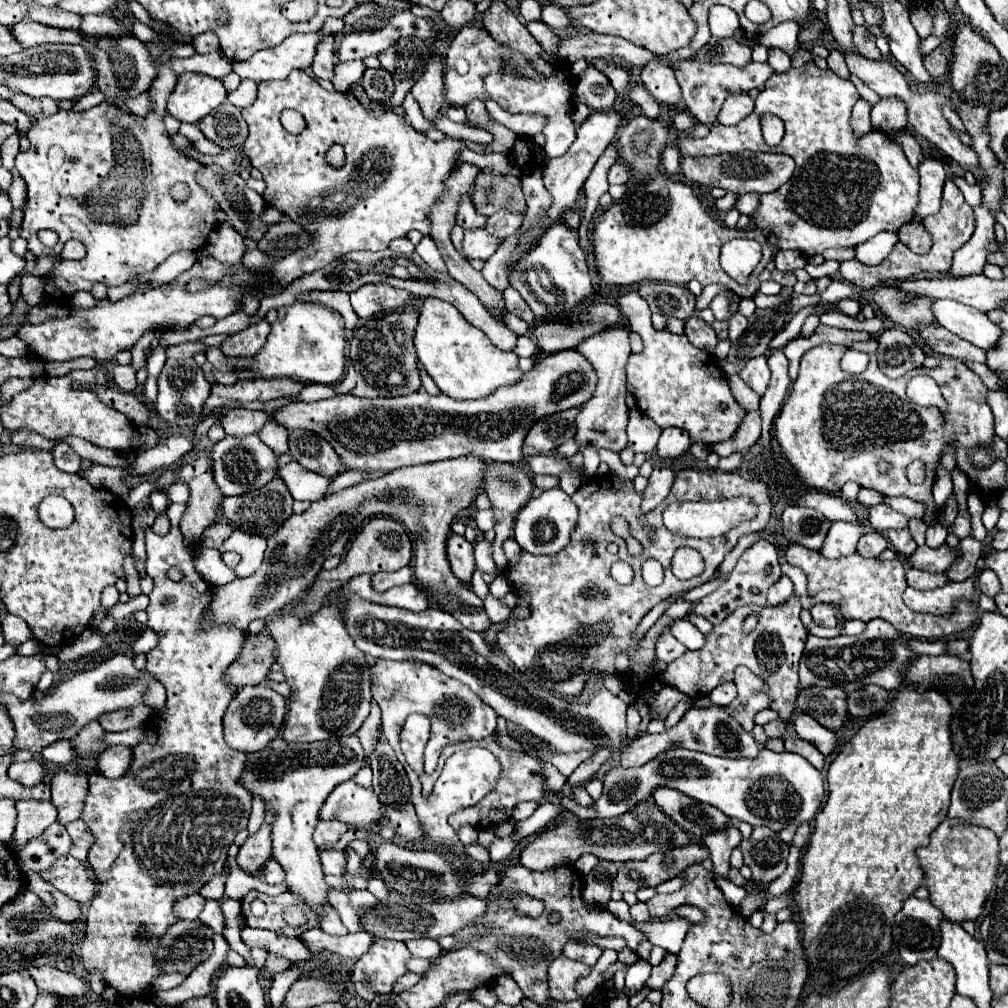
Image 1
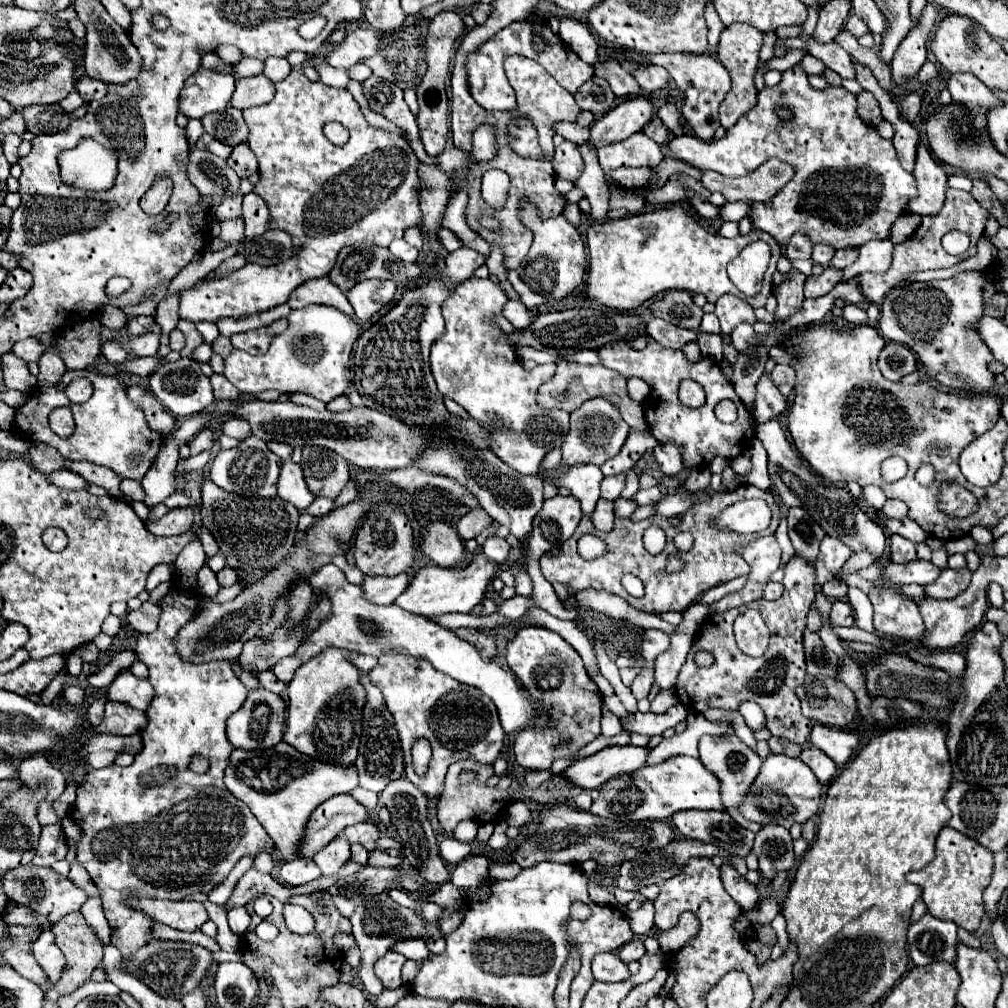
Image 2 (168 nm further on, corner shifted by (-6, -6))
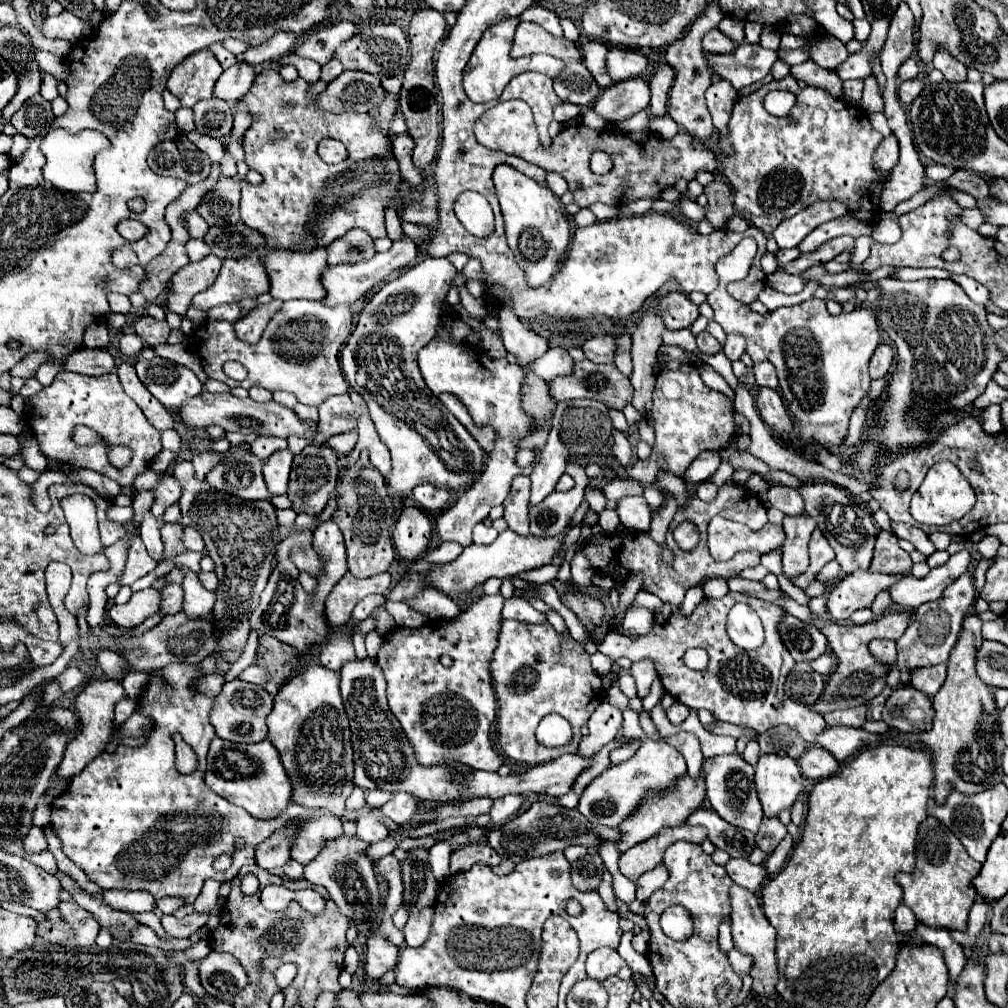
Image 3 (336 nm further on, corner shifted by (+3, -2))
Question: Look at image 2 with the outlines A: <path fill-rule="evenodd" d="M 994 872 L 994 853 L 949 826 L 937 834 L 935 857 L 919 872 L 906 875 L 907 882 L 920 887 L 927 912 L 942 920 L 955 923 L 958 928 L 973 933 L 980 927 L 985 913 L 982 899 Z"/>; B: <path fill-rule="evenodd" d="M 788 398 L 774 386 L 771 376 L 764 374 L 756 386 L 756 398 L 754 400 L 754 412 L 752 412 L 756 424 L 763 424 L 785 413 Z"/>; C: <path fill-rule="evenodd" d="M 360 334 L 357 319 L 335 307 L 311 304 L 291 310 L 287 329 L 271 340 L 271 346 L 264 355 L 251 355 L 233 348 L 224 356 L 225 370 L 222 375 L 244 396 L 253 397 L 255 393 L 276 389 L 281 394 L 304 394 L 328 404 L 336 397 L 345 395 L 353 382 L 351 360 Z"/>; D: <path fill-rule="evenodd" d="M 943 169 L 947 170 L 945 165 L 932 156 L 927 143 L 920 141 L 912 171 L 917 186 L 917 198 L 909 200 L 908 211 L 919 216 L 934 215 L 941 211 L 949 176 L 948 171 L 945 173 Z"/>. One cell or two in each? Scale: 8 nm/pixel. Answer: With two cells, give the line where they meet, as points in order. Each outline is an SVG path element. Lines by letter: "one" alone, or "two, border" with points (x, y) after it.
A: one
B: one
C: one
D: one

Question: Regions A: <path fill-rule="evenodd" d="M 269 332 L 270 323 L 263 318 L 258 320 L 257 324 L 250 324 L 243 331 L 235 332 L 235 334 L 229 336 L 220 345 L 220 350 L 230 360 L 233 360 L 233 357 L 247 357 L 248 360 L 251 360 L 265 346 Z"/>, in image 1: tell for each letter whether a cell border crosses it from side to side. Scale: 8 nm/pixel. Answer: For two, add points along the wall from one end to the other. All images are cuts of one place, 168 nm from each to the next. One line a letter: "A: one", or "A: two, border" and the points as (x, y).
A: one

